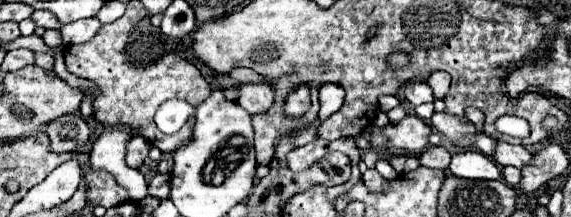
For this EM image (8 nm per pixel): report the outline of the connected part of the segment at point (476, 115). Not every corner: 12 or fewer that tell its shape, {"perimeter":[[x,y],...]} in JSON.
{"perimeter":[[467,108],[466,117],[483,132],[484,114],[477,108]]}

